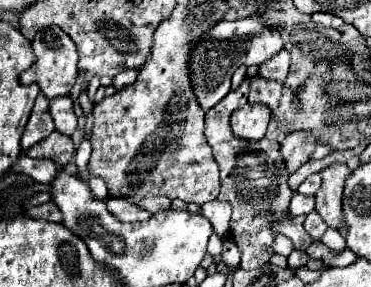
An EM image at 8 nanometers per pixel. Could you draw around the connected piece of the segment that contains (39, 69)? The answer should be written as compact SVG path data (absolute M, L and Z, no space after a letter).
M51 25L51 27L37 31L35 39L31 41L31 47L33 47L33 53L37 59L25 73L21 73L19 81L23 85L37 83L47 99L69 95L73 83L77 81L77 49L75 49L71 37L57 25Z

